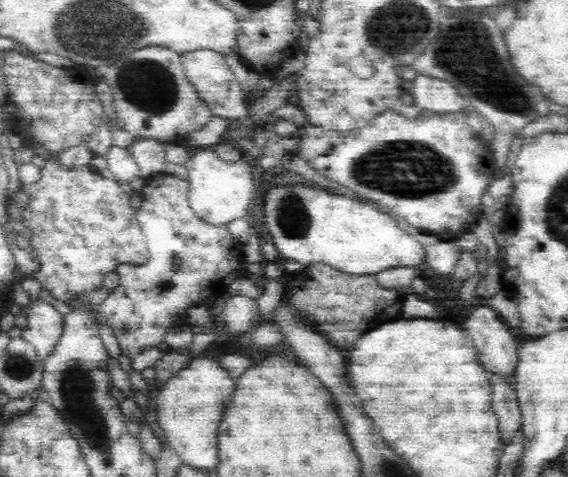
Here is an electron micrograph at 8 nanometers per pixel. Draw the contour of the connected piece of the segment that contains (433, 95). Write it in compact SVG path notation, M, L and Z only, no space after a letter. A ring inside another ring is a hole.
M412 74L411 95L418 108L426 114L444 114L468 109L467 100L452 86L451 82L424 74Z

